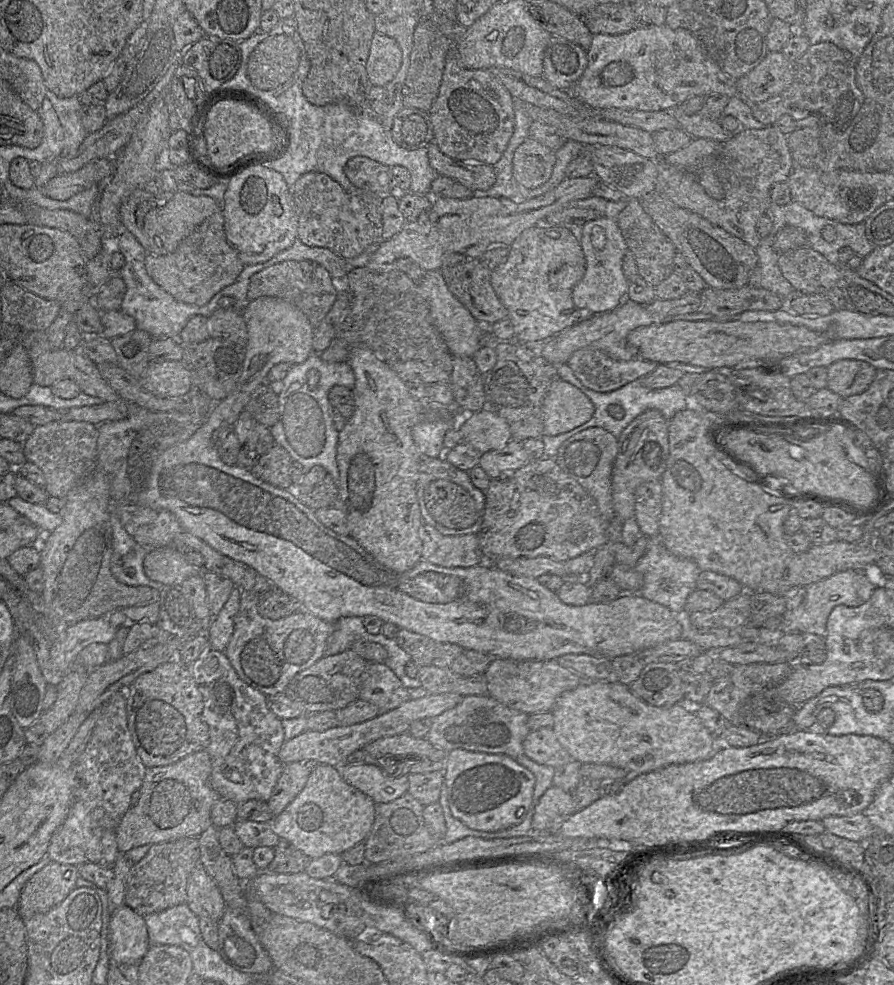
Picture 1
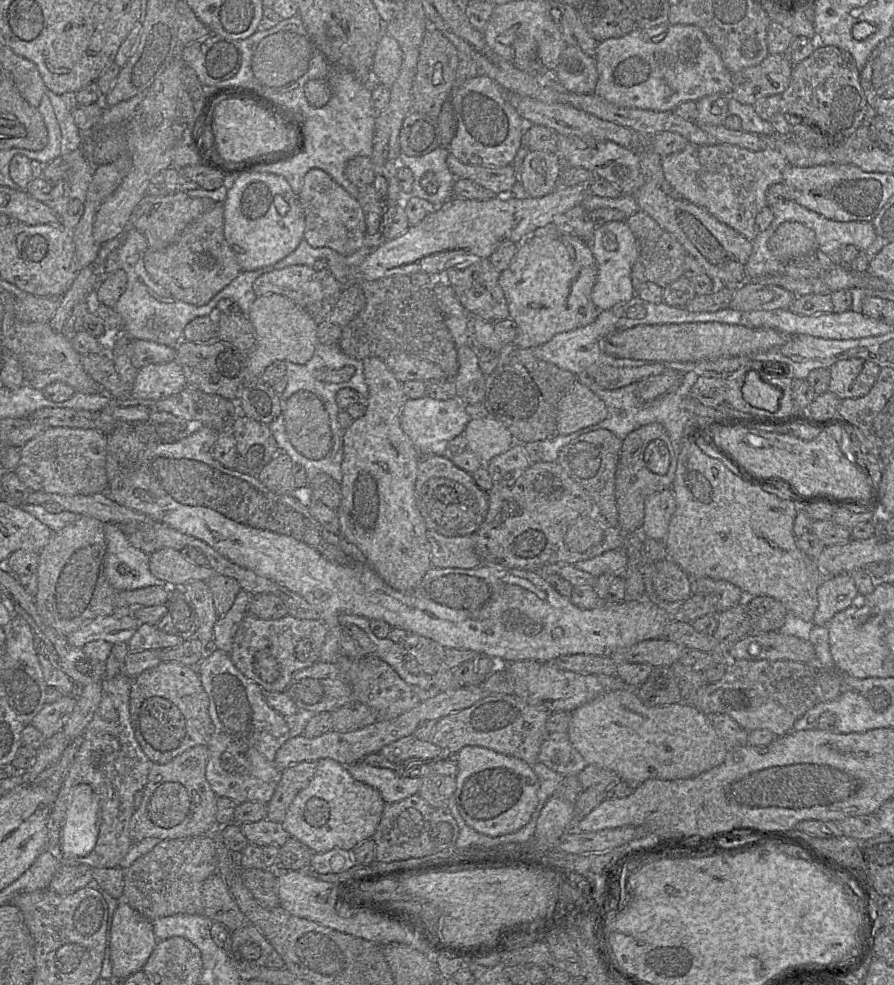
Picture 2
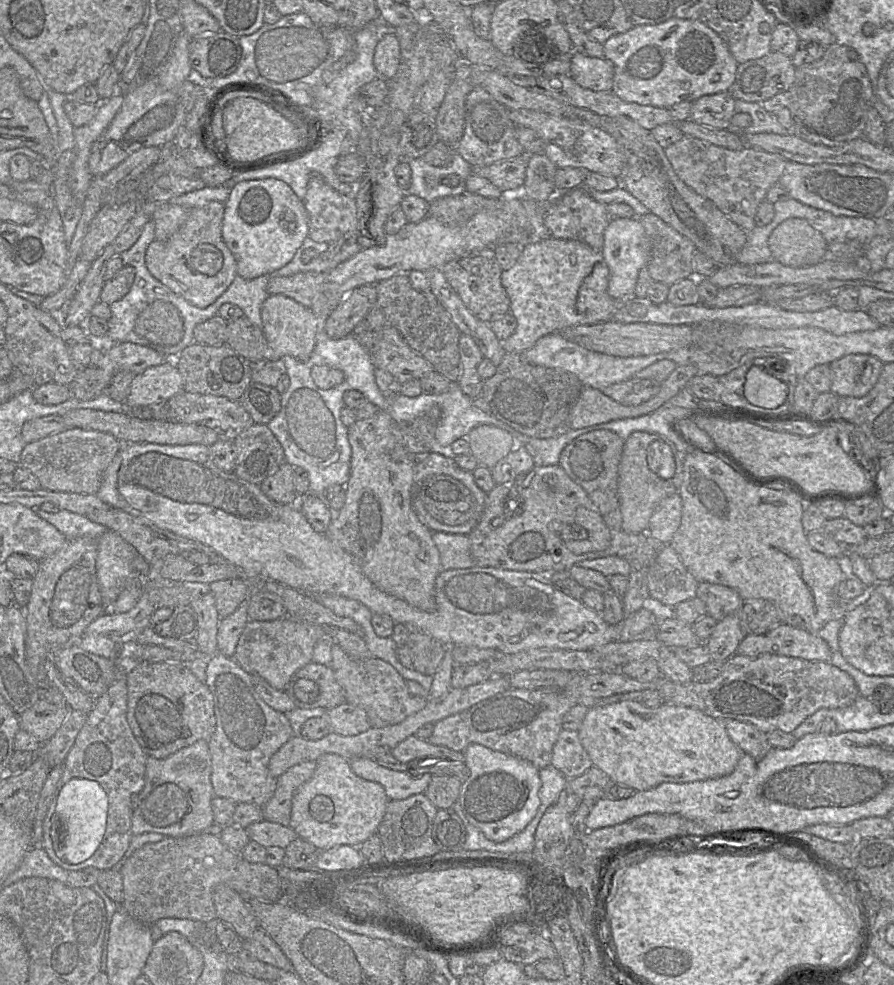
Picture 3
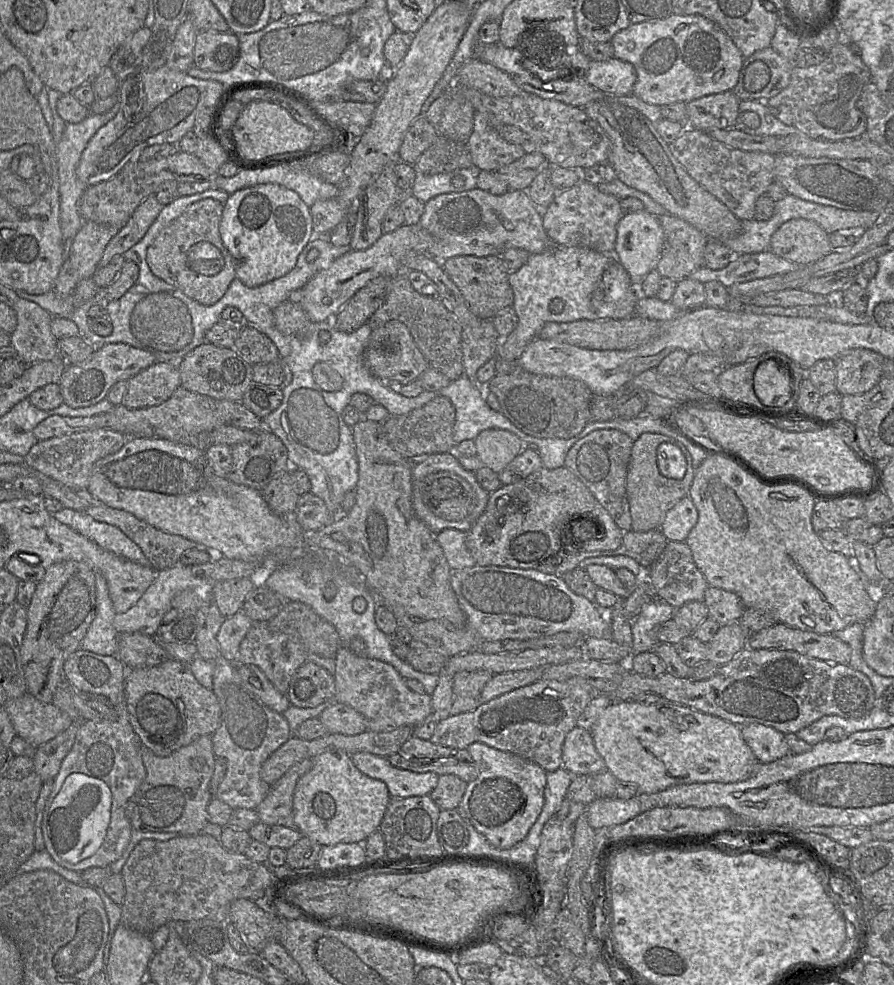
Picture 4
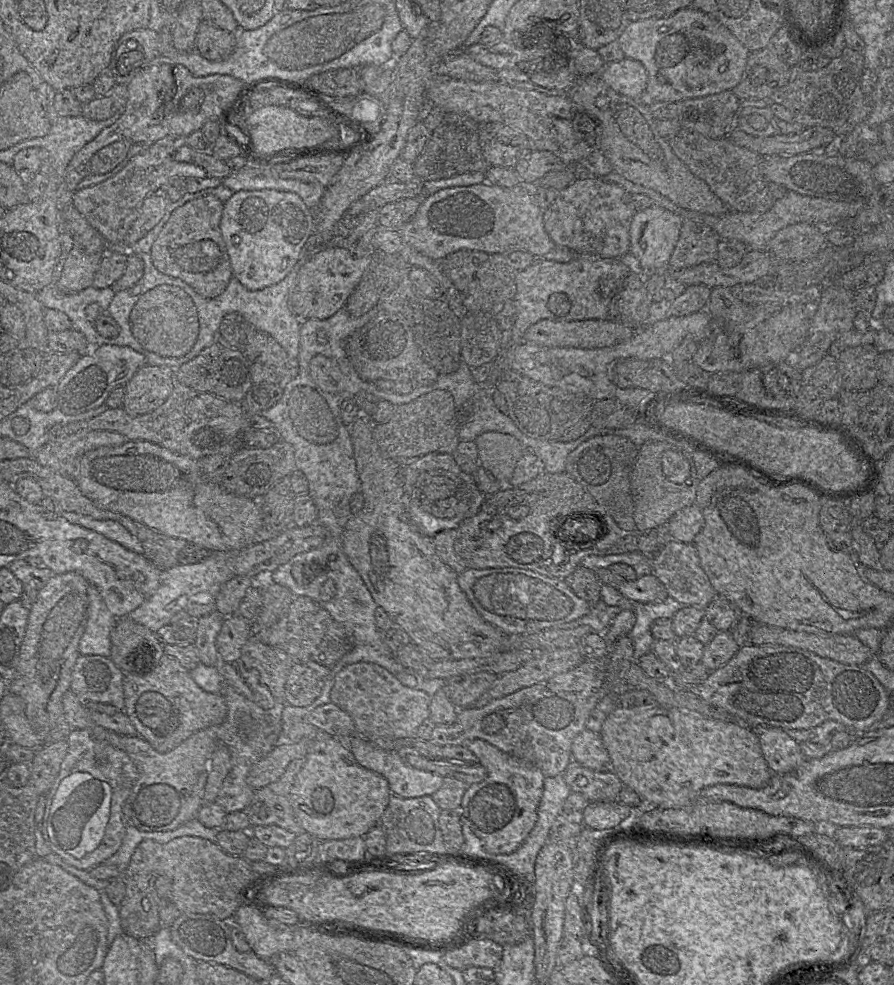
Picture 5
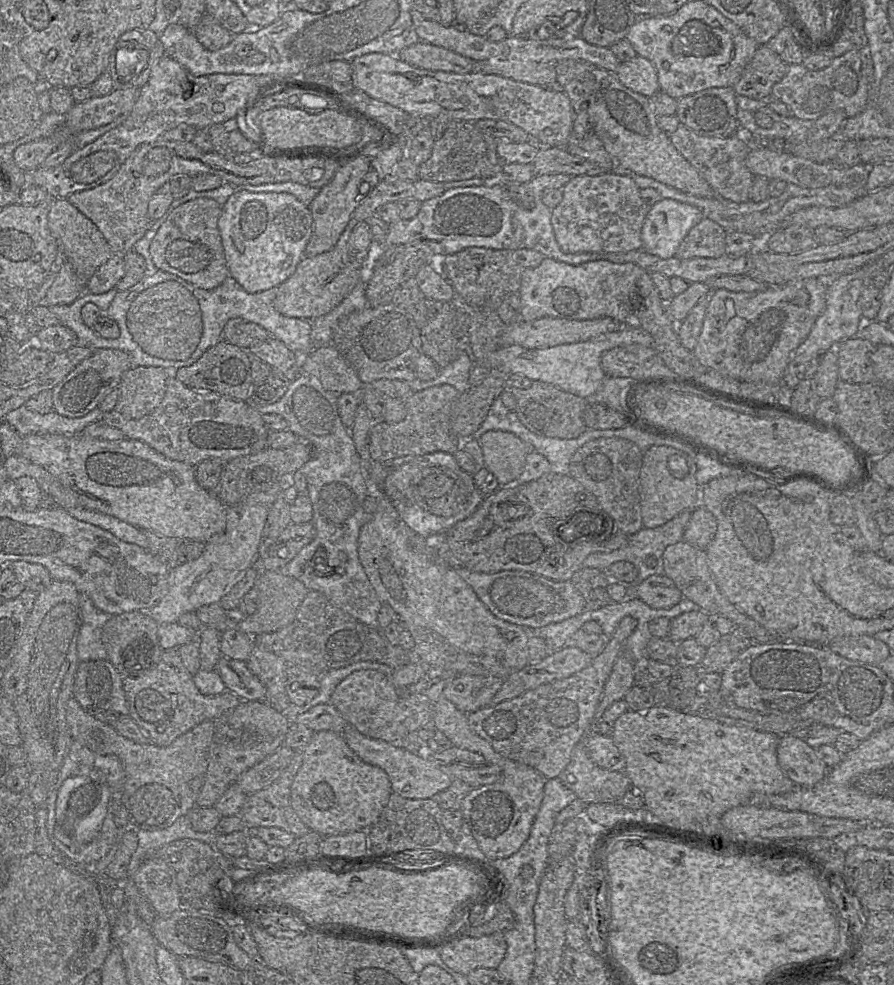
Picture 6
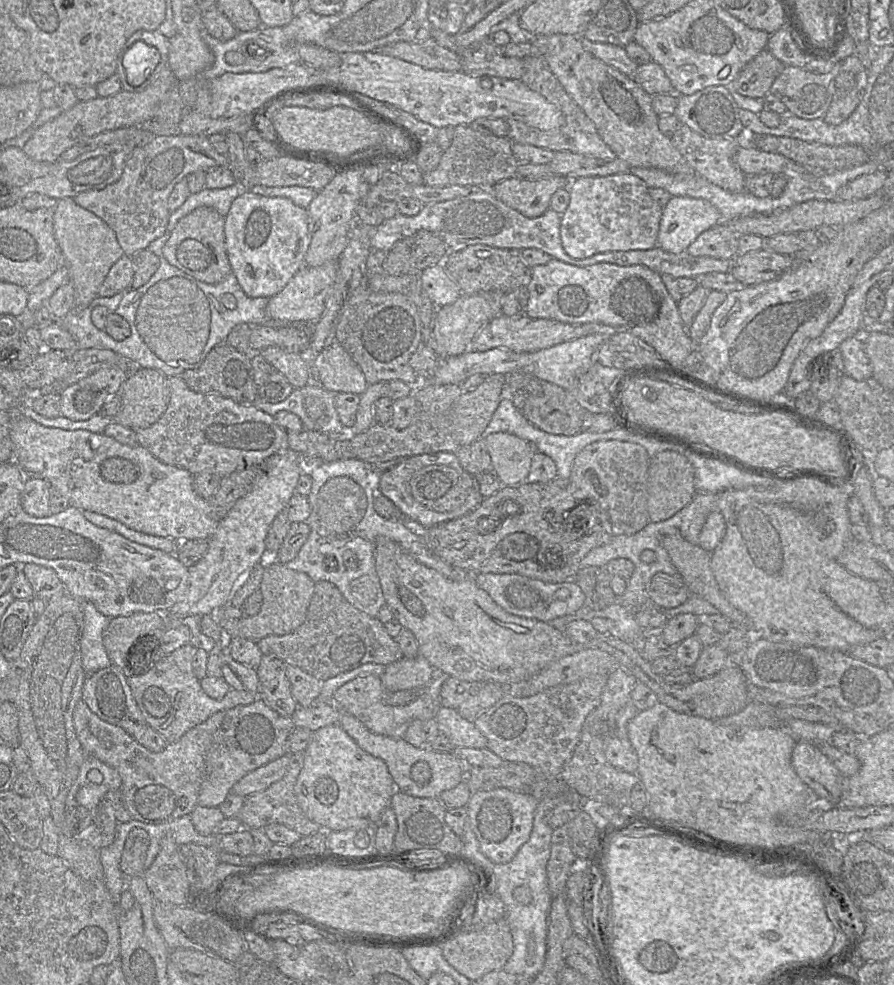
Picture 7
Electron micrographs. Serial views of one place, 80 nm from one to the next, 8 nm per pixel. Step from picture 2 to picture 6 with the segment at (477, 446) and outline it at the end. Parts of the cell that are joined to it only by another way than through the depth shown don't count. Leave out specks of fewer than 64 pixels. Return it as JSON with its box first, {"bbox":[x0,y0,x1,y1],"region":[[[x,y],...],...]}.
{"bbox":[478,430,528,487],"region":[[[503,430],[487,431],[478,440],[484,466],[495,475],[500,487],[516,483],[528,454],[525,442],[514,433]]]}

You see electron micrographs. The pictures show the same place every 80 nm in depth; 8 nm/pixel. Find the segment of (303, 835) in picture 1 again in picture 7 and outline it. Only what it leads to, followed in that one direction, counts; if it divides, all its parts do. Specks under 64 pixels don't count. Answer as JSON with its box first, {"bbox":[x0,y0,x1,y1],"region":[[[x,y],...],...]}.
{"bbox":[295,724,396,831],"region":[[[340,724],[325,726],[313,732],[304,751],[303,767],[295,784],[295,794],[304,814],[323,830],[342,831],[377,823],[383,812],[390,807],[396,791],[386,763],[361,749]]]}

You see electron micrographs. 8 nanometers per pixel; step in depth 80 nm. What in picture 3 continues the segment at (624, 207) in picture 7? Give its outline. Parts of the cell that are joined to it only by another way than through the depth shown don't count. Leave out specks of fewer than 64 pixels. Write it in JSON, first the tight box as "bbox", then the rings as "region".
{"bbox":[543,186,613,251],"region":[[[583,186],[558,193],[543,218],[544,234],[558,239],[580,240],[594,250],[600,251],[604,243],[604,231],[613,220],[609,218],[606,206],[595,201]]]}

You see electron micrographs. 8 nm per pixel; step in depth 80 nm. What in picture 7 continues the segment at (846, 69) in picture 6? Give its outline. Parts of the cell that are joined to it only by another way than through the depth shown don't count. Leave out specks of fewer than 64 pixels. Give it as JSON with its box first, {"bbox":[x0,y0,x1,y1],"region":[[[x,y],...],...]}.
{"bbox":[770,54,868,120],"region":[[[853,54],[836,63],[826,74],[815,74],[805,68],[785,66],[773,82],[770,93],[782,101],[787,111],[797,117],[813,120],[823,118],[834,100],[862,93],[868,83],[868,72],[860,58]]]}

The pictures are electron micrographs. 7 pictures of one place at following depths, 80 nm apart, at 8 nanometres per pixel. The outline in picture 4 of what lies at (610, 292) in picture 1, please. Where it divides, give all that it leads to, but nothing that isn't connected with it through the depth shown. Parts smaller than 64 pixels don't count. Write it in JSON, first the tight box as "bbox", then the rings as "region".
{"bbox":[613,211,664,286],"region":[[[647,211],[624,214],[616,227],[616,241],[613,255],[624,267],[631,279],[639,286],[640,281],[656,267],[664,245],[664,232],[657,216]]]}

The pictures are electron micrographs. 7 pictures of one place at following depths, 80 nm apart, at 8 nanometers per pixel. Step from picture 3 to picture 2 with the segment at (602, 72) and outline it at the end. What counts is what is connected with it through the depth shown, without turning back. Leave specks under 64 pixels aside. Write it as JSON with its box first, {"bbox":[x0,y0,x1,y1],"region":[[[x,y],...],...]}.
{"bbox":[554,45,598,93],"region":[[[567,45],[560,55],[554,73],[569,92],[594,93],[598,81],[596,60],[579,48]]]}

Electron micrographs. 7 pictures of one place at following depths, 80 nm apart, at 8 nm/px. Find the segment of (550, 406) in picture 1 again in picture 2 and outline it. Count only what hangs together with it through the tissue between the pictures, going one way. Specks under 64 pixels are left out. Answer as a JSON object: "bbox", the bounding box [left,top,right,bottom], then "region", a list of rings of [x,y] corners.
{"bbox":[557,380,607,435],"region":[[[578,380],[557,404],[557,433],[567,435],[607,417],[605,402]]]}

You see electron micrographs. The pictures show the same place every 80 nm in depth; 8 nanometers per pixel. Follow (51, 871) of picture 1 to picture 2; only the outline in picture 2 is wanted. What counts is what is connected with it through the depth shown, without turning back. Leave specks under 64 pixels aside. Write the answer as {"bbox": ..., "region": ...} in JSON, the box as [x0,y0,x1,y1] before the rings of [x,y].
{"bbox":[48,864,93,895],"region":[[[86,864],[62,865],[53,876],[48,889],[59,894],[69,895],[86,887],[93,880],[93,868]]]}

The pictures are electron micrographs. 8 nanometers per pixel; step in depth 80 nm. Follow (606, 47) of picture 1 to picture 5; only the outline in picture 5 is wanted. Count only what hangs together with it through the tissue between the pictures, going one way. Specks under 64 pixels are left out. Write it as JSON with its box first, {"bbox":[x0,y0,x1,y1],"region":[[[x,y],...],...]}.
{"bbox":[617,8,750,106],"region":[[[692,8],[630,22],[617,39],[625,58],[641,62],[648,76],[647,86],[640,100],[648,106],[653,102],[682,102],[732,90],[741,81],[750,51],[731,31],[711,15]]]}

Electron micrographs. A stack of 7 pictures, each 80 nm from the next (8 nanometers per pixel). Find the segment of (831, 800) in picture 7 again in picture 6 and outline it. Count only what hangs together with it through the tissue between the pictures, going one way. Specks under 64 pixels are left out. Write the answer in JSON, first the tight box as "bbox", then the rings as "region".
{"bbox":[778,734,827,786],"region":[[[790,734],[779,737],[778,764],[794,783],[813,786],[824,778],[827,765],[818,757],[813,747]]]}

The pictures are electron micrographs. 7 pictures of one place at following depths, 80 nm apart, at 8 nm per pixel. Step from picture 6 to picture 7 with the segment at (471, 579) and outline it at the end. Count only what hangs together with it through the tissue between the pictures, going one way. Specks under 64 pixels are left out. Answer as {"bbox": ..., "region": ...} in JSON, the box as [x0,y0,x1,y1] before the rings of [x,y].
{"bbox":[474,573,585,623],"region":[[[477,573],[474,574],[476,584],[489,596],[493,601],[510,614],[531,618],[542,622],[549,623],[551,620],[580,613],[585,606],[585,595],[581,588],[574,581],[564,581],[561,583],[546,583],[540,580],[528,578],[519,574],[495,574],[495,573]]]}

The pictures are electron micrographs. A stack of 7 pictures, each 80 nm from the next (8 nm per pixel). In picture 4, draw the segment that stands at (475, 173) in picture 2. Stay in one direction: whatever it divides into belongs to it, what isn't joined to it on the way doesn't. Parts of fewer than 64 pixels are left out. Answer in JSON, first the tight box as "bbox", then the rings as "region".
{"bbox":[497,151,548,190],"region":[[[535,151],[504,166],[497,173],[507,183],[508,190],[527,190],[535,177],[548,166],[548,160]]]}

